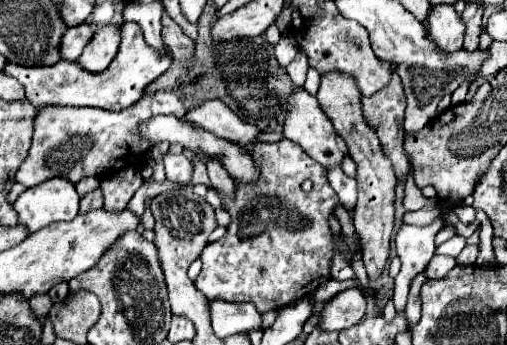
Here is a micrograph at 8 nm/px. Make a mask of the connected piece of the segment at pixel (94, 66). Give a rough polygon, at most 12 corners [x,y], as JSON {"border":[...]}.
{"border":[[113,23],[95,33],[77,59],[81,69],[101,73],[117,55],[121,29]]}

